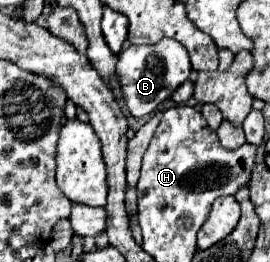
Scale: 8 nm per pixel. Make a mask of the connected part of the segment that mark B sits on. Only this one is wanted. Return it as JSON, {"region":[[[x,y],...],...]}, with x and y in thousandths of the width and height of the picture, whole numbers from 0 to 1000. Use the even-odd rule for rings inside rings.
{"region":[[[596,153],[574,176],[485,176],[441,206],[433,237],[433,290],[448,321],[448,351],[463,397],[500,450],[552,443],[581,427],[589,397],[604,397],[685,305],[700,305],[707,237],[693,191],[656,153]],[[552,221],[574,221],[574,244],[552,244]]]}

